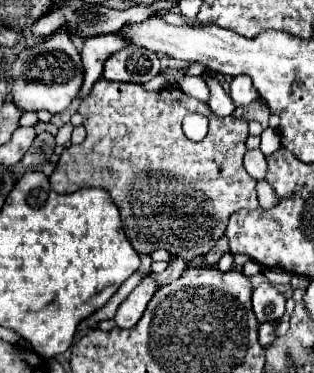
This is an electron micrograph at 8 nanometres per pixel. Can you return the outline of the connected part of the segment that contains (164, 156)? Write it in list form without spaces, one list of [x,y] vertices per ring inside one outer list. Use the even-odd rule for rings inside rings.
[[[98,80],[98,82],[94,84],[92,92],[80,102],[78,112],[80,112],[82,118],[84,118],[86,140],[84,140],[82,144],[72,144],[72,146],[68,146],[68,148],[62,152],[56,172],[50,176],[50,184],[52,184],[52,188],[54,188],[58,194],[70,194],[70,192],[76,192],[76,190],[80,190],[80,188],[102,188],[102,190],[106,190],[106,192],[112,196],[114,204],[118,206],[120,216],[122,216],[122,228],[124,228],[124,232],[126,232],[130,244],[134,246],[134,250],[136,250],[138,254],[152,254],[154,250],[164,248],[164,250],[168,250],[168,252],[170,252],[172,256],[176,256],[176,258],[194,260],[194,258],[198,258],[198,256],[204,256],[204,254],[216,244],[216,240],[222,238],[222,234],[224,234],[224,230],[226,230],[226,224],[228,224],[228,218],[230,218],[232,212],[242,210],[242,208],[252,208],[252,210],[254,210],[254,208],[258,206],[256,190],[254,190],[256,180],[246,172],[246,168],[244,168],[244,164],[242,164],[242,156],[244,156],[244,152],[246,152],[244,142],[246,142],[246,138],[248,138],[248,124],[246,124],[246,122],[234,120],[232,116],[222,118],[222,120],[216,120],[216,118],[212,116],[210,108],[208,108],[204,102],[196,102],[194,98],[182,94],[182,90],[178,90],[178,88],[176,88],[176,90],[164,88],[164,90],[158,90],[158,92],[146,92],[146,90],[142,88],[142,84],[134,84],[134,82],[110,82],[110,80]],[[188,114],[202,114],[202,116],[208,116],[208,118],[210,118],[210,128],[208,128],[208,134],[206,134],[204,140],[192,142],[192,140],[186,138],[186,134],[184,134],[184,130],[182,130],[182,120],[184,120],[184,116],[188,116]]]

